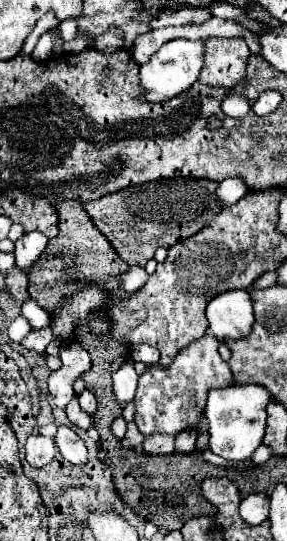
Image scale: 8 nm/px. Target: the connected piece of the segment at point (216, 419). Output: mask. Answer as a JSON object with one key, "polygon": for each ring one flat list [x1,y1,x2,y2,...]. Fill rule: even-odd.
{"polygon":[[231,385,223,389,211,389,207,395,205,417,209,419,209,449,229,461,247,461,251,453,261,445,265,433,265,407,271,401,271,393,261,385]]}

